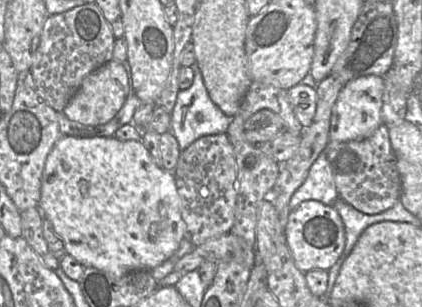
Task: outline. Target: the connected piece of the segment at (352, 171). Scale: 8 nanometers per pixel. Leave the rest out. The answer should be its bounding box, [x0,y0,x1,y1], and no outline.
[325,124,401,215]

